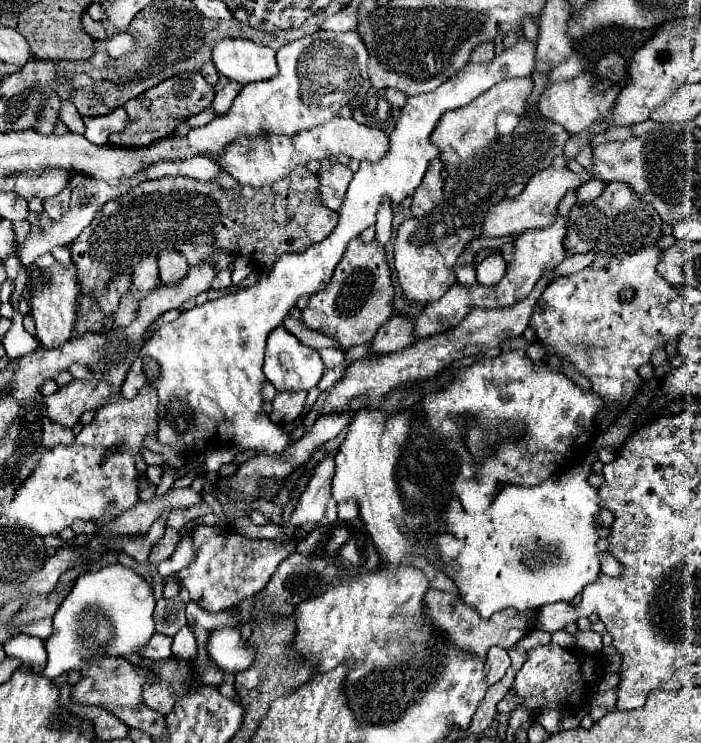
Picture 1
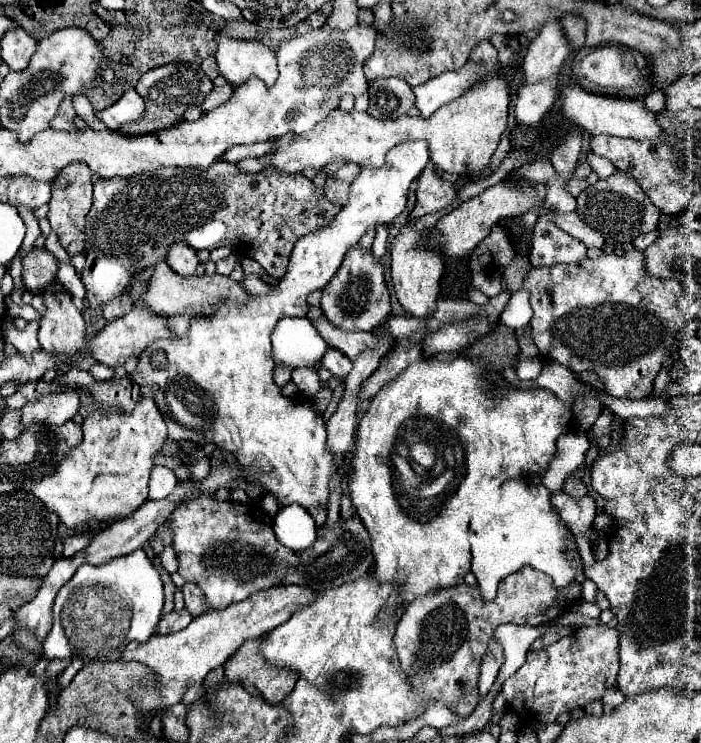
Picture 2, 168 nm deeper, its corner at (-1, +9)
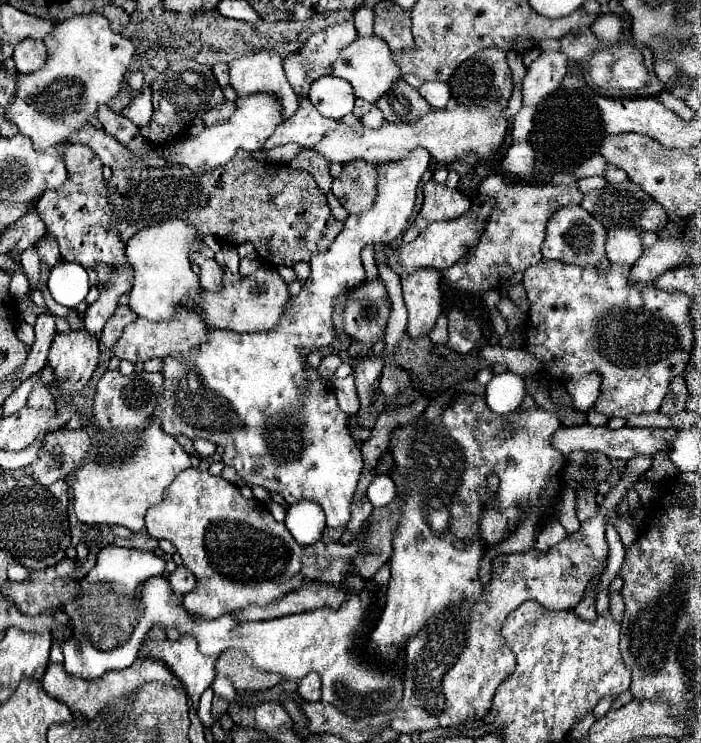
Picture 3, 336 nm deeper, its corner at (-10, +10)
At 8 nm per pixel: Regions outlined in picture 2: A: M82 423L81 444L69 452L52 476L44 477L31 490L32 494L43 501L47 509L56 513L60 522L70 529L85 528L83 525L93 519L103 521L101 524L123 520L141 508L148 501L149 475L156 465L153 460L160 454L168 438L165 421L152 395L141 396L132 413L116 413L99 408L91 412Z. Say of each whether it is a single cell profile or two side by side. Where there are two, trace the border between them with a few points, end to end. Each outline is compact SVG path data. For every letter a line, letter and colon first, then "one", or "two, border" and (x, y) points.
A: one

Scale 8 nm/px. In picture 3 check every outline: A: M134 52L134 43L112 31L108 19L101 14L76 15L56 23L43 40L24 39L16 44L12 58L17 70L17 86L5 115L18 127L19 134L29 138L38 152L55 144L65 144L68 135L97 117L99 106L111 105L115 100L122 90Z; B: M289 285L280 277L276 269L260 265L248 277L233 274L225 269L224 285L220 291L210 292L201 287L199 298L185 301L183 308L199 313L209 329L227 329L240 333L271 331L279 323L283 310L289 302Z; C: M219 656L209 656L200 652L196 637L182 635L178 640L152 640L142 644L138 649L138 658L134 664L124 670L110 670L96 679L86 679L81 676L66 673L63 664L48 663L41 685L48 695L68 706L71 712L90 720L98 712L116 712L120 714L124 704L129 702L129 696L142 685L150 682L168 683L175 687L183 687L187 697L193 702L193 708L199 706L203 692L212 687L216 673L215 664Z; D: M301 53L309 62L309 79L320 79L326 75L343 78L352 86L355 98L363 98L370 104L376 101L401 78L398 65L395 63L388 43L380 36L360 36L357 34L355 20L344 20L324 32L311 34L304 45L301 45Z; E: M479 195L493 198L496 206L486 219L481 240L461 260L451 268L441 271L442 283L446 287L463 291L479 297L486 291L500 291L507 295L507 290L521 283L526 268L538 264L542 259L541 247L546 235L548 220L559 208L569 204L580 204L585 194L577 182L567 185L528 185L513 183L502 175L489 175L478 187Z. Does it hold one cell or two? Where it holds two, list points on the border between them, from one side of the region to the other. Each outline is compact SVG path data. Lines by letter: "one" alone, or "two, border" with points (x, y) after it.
A: two, border (43, 40), (46, 48), (46, 59), (43, 66), (29, 73), (17, 73)
B: one
C: two, border (138, 658), (158, 659), (182, 685)
D: two, border (359, 35), (338, 53), (335, 61), (330, 66), (329, 74)
E: one

